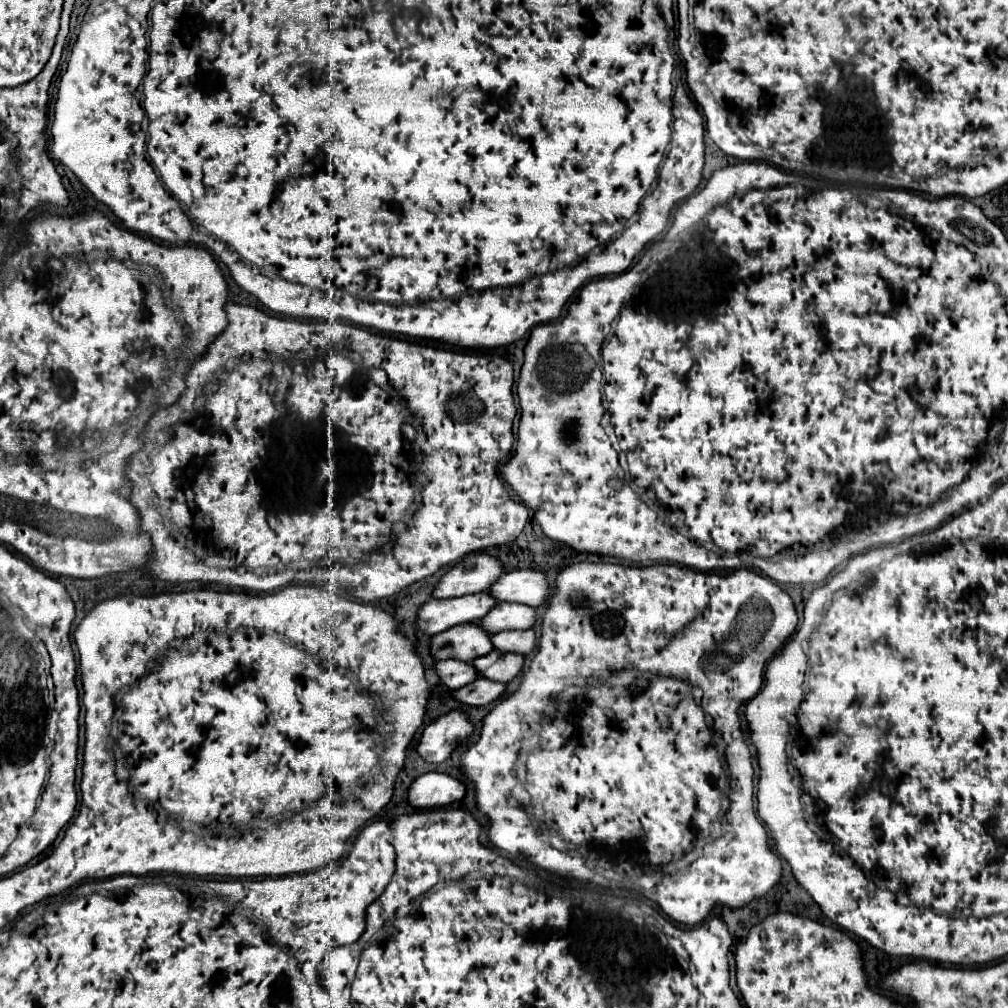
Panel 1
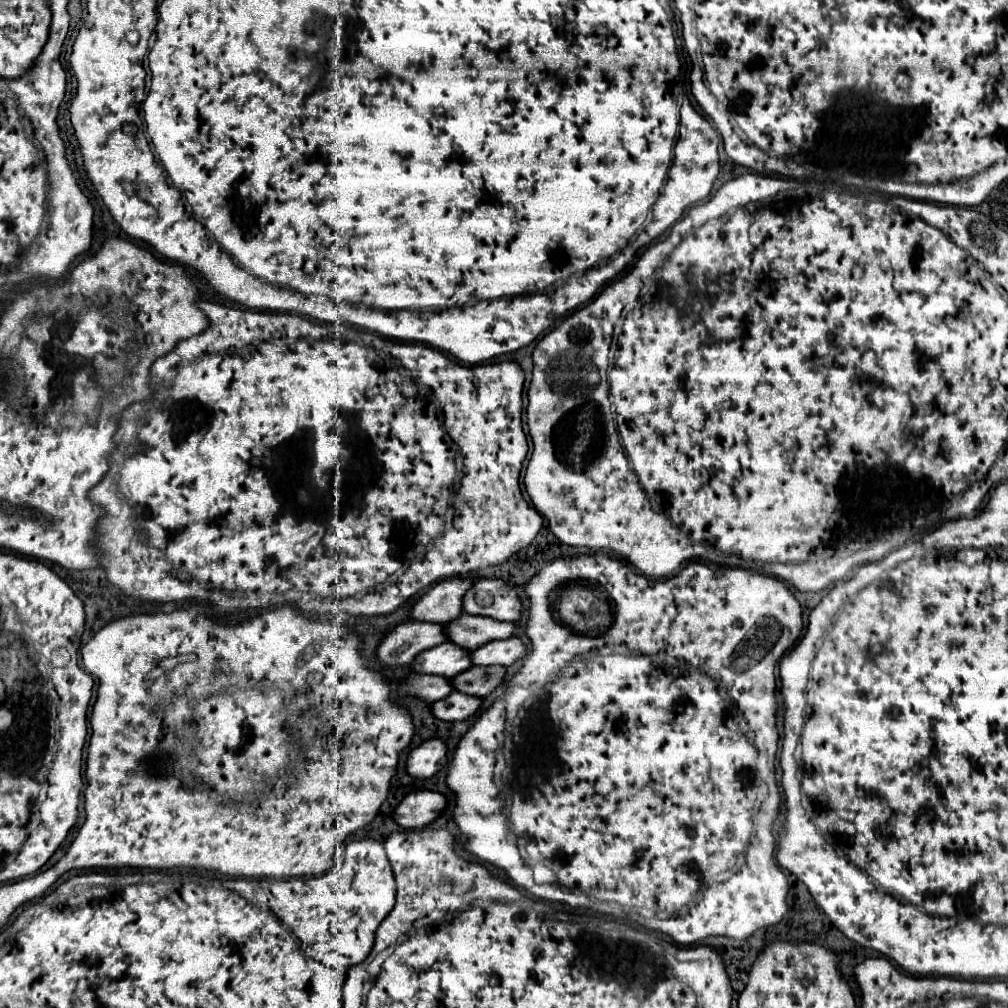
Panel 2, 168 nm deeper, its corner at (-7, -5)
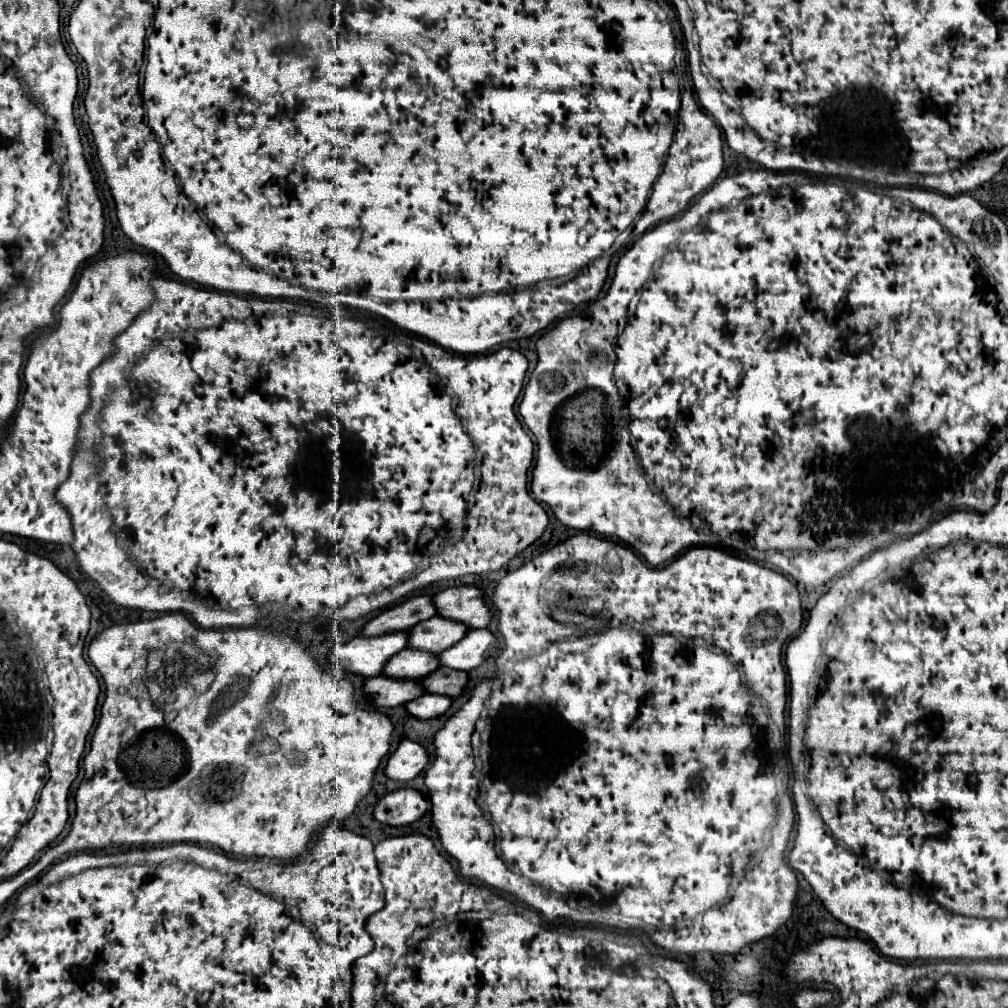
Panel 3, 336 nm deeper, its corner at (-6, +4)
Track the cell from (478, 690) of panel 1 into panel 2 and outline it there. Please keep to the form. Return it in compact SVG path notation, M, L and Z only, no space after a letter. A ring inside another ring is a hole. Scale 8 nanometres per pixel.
M452 692L446 698L432 702L428 708L434 714L434 718L444 722L456 722L456 720L466 720L468 716L472 716L480 708L480 698Z

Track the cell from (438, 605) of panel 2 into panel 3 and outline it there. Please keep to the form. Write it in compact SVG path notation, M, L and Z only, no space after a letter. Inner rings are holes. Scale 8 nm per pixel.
M415 595L385 609L381 615L373 617L363 627L363 635L369 637L375 633L391 633L391 629L411 629L419 621L431 619L435 615L437 615L437 607L433 595Z

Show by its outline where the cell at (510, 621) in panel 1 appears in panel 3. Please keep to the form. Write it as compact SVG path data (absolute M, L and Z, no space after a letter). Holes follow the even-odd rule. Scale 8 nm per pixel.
M431 617L421 621L411 629L411 647L413 649L427 649L433 653L443 653L459 639L467 635L469 627L461 621L451 621L447 617Z

